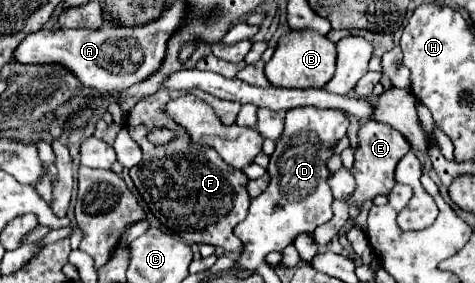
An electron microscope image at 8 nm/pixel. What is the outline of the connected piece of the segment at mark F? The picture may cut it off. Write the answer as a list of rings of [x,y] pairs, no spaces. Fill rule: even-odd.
[[[159,89],[156,93],[140,100],[134,109],[128,113],[128,133],[130,137],[140,145],[144,157],[142,161],[130,169],[130,177],[140,191],[142,199],[148,203],[150,211],[160,219],[160,223],[174,235],[180,235],[188,243],[208,243],[214,247],[222,247],[224,251],[242,251],[242,241],[234,235],[234,227],[248,215],[250,197],[246,191],[248,177],[228,167],[220,155],[208,147],[208,145],[196,145],[190,143],[190,135],[187,135],[182,127],[176,124],[165,112],[165,106],[171,99],[177,99],[187,93],[192,93],[206,101],[216,115],[220,115],[220,121],[224,125],[232,125],[240,103],[222,101],[214,95],[208,95],[200,89],[191,91]],[[152,127],[167,127],[176,133],[174,143],[168,147],[152,147],[144,135]]]

